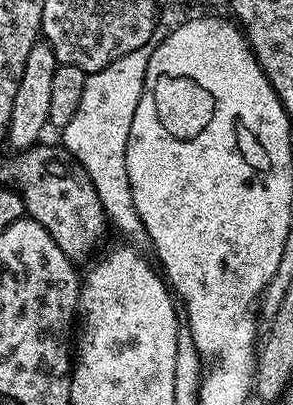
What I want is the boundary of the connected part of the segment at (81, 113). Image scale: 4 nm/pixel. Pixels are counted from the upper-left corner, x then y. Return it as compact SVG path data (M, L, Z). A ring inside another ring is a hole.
M157 26L154 34L150 34L150 42L138 46L138 50L130 50L130 54L110 62L110 66L102 70L87 73L82 102L74 113L74 118L70 118L70 122L66 122L62 129L62 147L82 166L82 170L86 170L90 182L94 182L94 190L98 190L98 198L111 225L137 250L151 249L152 239L146 234L146 226L134 206L134 194L130 190L130 178L126 174L126 142L130 138L130 122L134 122L134 110L138 110L138 102L142 98L146 66L150 66L154 50L168 34L167 27Z

